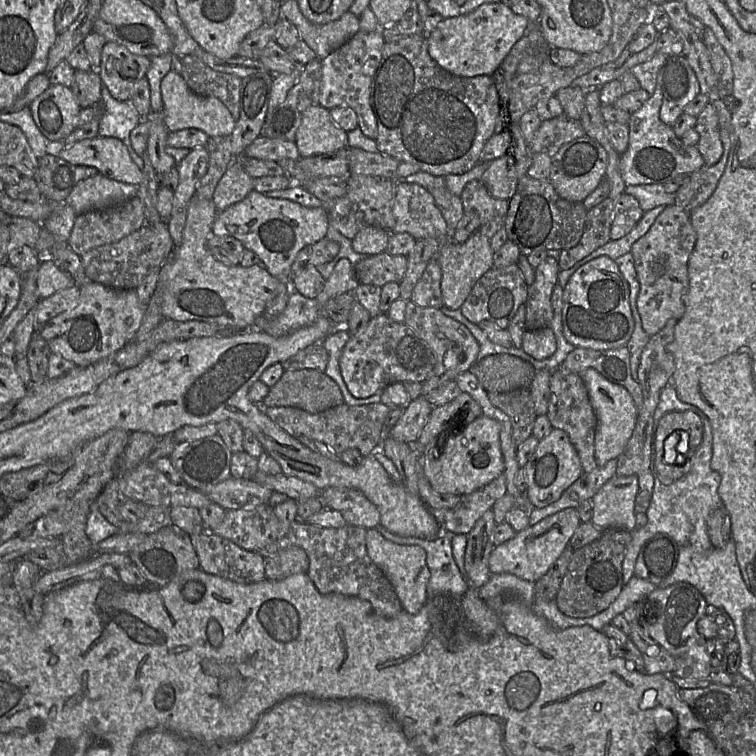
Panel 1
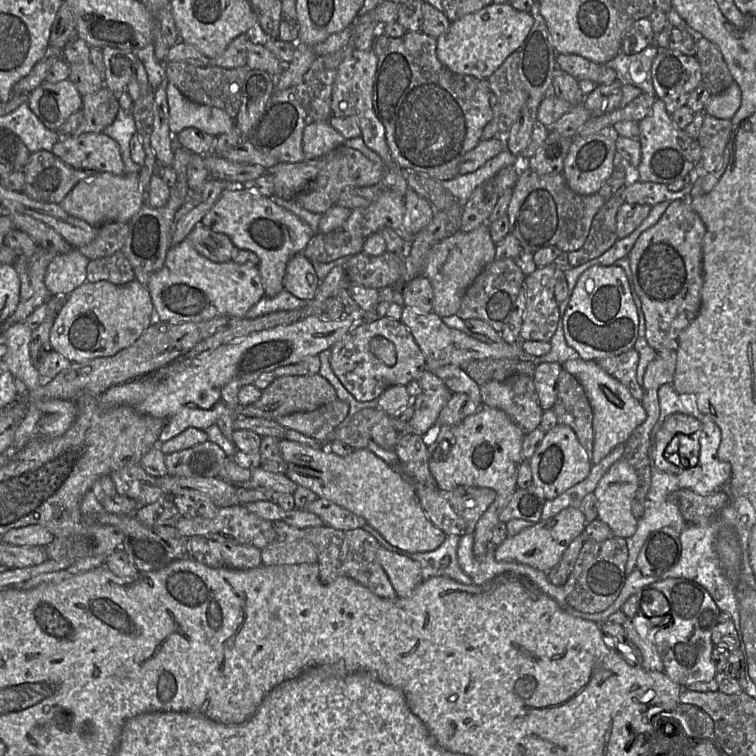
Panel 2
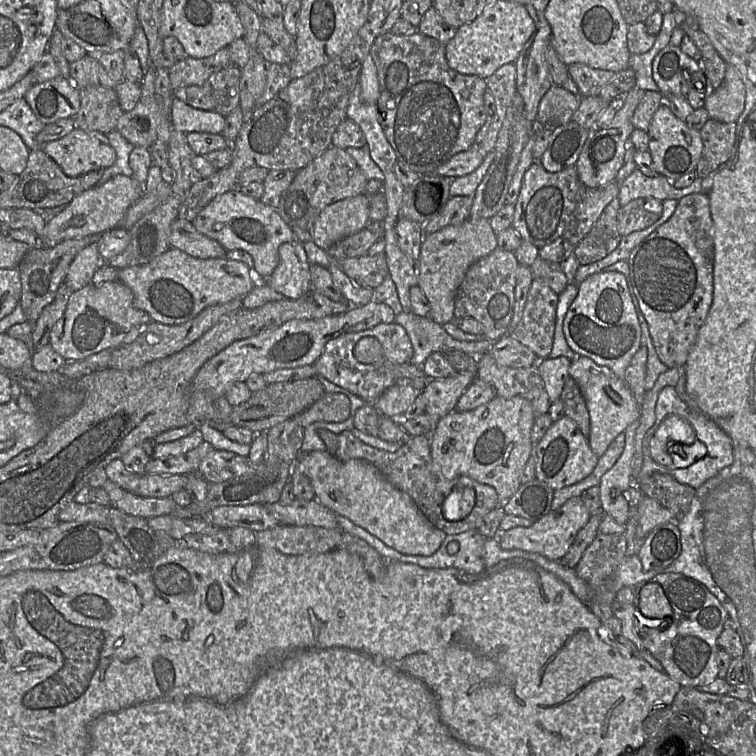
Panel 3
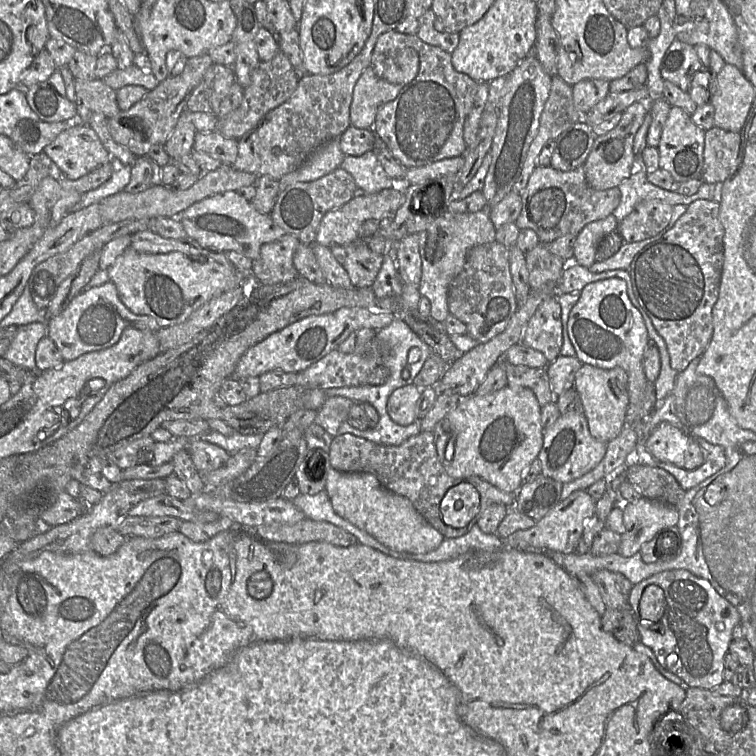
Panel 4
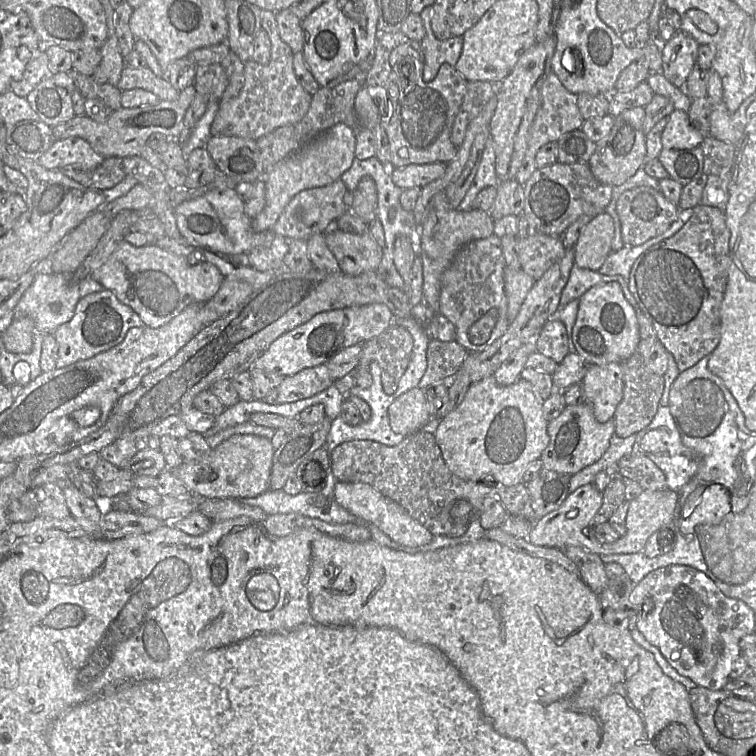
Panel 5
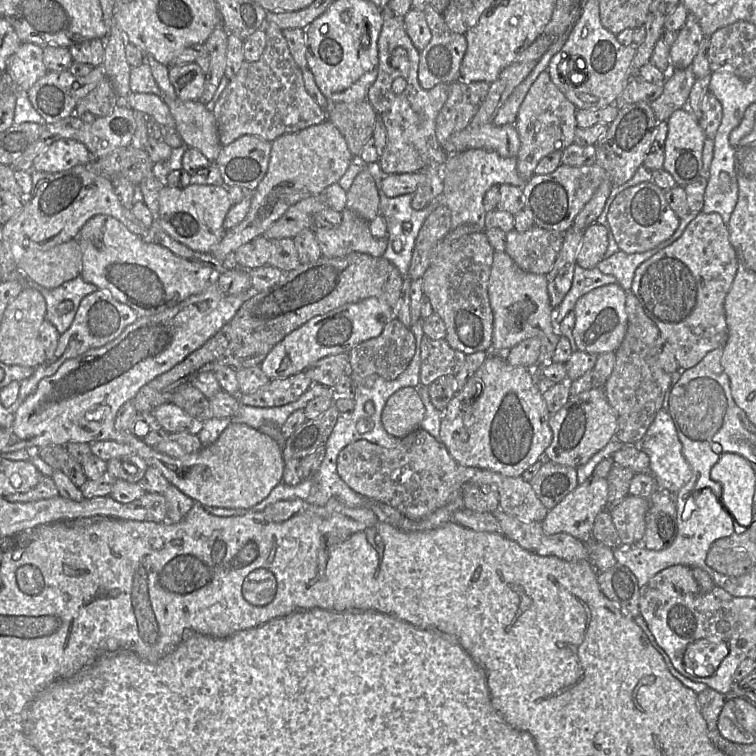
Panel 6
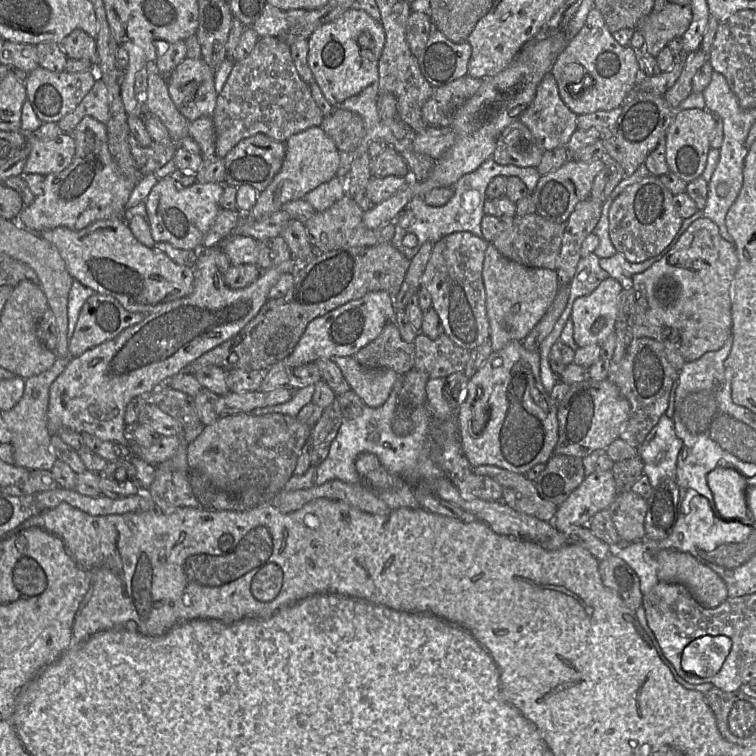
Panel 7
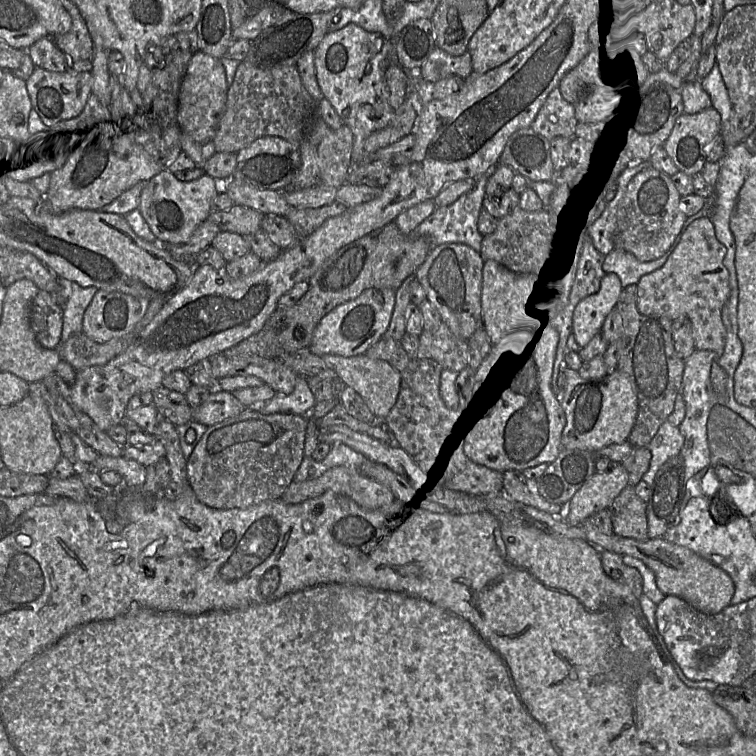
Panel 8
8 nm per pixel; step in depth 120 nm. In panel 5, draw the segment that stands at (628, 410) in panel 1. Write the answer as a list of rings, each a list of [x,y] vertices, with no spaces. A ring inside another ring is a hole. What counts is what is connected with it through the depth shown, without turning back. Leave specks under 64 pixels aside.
[[[621,363],[591,365],[581,384],[584,401],[590,404],[596,420],[604,423],[613,418],[623,397]]]

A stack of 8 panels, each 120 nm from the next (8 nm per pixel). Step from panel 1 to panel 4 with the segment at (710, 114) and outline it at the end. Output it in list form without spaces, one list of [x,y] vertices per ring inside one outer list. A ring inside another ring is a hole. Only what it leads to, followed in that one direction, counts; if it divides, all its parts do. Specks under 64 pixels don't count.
[[[716,126],[705,131],[701,174],[705,182],[722,183],[734,173],[738,166],[740,145],[740,132],[726,131]]]

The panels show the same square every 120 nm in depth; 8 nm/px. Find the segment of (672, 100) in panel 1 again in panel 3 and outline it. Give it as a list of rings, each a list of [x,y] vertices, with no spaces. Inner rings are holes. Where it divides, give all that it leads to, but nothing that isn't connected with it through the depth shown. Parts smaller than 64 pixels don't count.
[[[668,45],[652,62],[653,79],[663,96],[686,97],[693,86],[692,79],[702,71],[700,62],[686,55],[680,47]]]

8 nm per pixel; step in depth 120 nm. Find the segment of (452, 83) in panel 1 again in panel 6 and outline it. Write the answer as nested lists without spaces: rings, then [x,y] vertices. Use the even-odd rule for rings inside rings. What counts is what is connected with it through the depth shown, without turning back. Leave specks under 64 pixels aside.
[[[384,6],[383,26],[378,40],[377,78],[367,93],[367,100],[381,117],[387,130],[387,145],[378,161],[383,174],[402,174],[420,171],[426,165],[441,168],[449,155],[438,142],[436,119],[449,95],[450,84],[440,83],[431,89],[423,89],[418,79],[420,51],[408,36],[404,17],[396,16]],[[397,47],[404,48],[409,57],[407,69],[395,69],[390,64],[391,53]]]

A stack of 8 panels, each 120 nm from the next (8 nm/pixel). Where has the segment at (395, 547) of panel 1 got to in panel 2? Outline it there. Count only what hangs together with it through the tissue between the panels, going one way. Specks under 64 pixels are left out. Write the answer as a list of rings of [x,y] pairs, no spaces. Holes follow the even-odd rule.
[[[380,546],[377,559],[388,576],[396,597],[407,597],[423,581],[419,564],[409,558]]]

